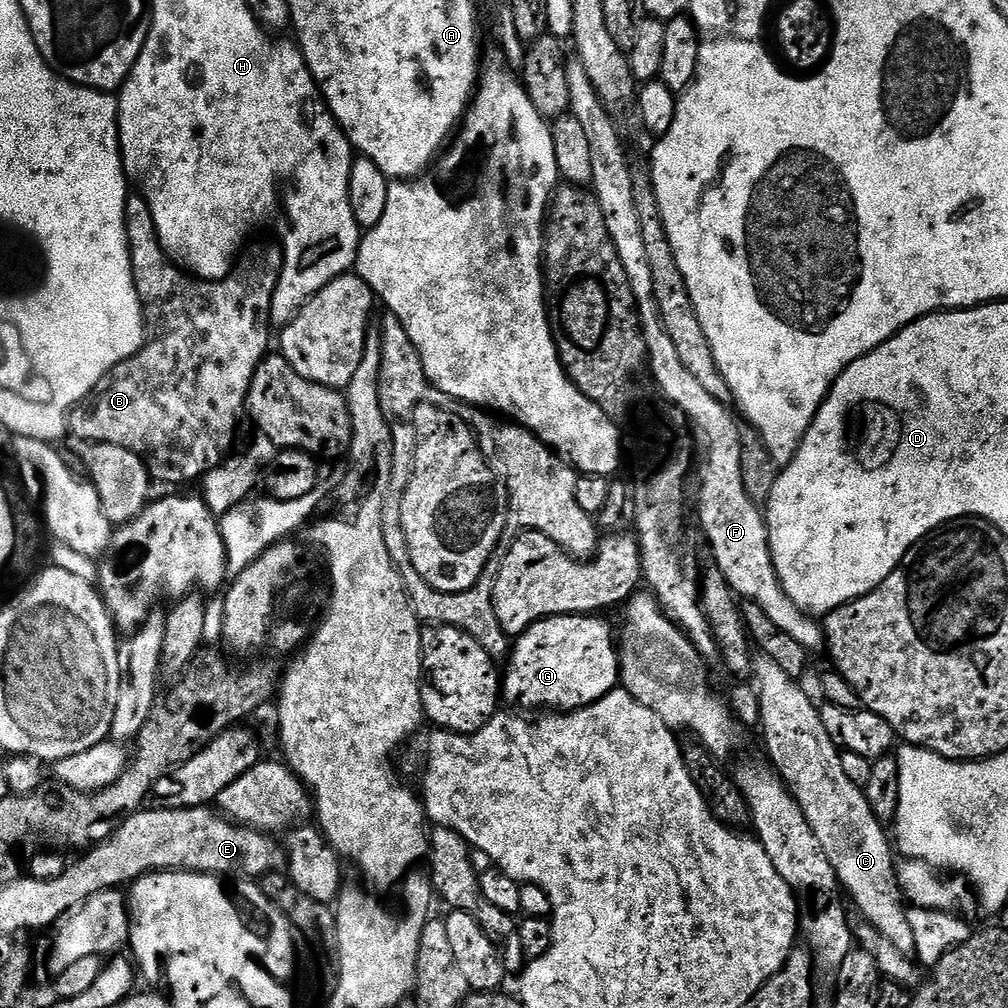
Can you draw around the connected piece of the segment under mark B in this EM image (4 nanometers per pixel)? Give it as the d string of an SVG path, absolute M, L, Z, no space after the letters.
M129 195L124 225L132 277L138 290L140 307L144 309L148 337L140 351L111 368L98 386L90 390L87 398L69 412L68 430L80 440L113 444L136 452L143 457L153 481L188 484L191 480L199 481L225 463L226 454L236 440L240 419L245 419L248 391L256 367L269 351L272 299L276 283L280 280L280 271L284 268L284 249L276 242L260 244L252 249L249 247L239 257L230 278L201 280L168 259L156 233L150 206L143 195Z

